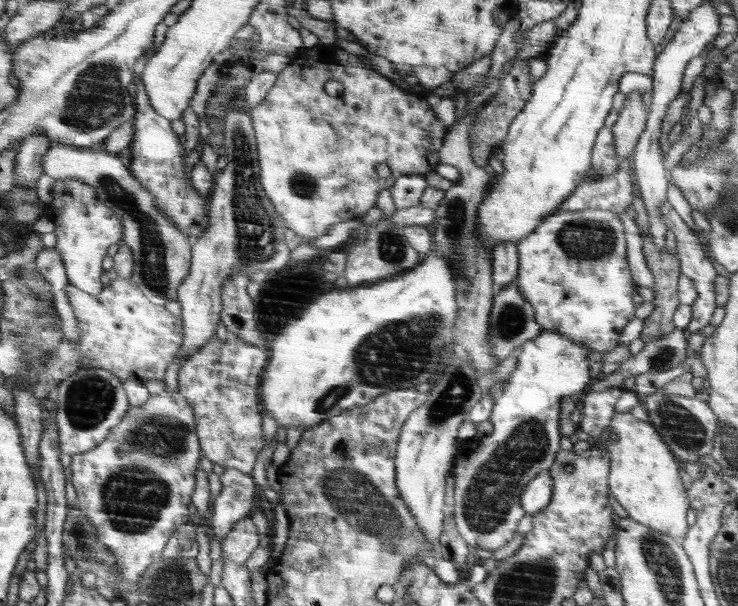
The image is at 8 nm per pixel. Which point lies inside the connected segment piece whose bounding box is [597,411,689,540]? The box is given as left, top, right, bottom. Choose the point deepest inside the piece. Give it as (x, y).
(644, 478)

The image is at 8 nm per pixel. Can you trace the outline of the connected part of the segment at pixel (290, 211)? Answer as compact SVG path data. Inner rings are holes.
M335 43L319 44L313 49L303 49L295 60L277 74L275 83L266 93L266 97L262 99L262 103L252 107L251 112L253 129L257 136L257 150L260 152L261 166L261 184L264 187L265 194L269 197L270 202L277 208L278 214L285 220L286 227L302 236L304 241L316 240L316 238L326 234L331 226L338 222L346 222L352 218L362 218L376 204L378 193L382 190L390 190L398 177L406 175L424 175L432 172L440 165L440 153L442 145L445 142L448 127L441 122L438 114L433 110L428 102L421 95L417 95L411 89L403 89L398 86L398 82L394 82L394 78L386 77L382 74L382 70L374 69L374 61L367 57L359 57L358 54L347 53ZM336 80L344 86L342 94L338 97L329 96L324 91L324 84ZM378 163L386 163L391 170L391 175L381 178L377 173Z

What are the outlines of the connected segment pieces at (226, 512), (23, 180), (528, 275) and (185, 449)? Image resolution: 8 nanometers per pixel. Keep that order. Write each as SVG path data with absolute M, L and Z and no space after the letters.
M226 468L220 476L222 483L222 492L216 498L213 498L211 504L214 511L212 512L213 535L222 542L233 530L233 526L246 516L251 516L254 503L255 484L250 473L246 474L240 470Z
M30 135L20 147L18 160L18 184L16 188L26 187L30 191L37 192L38 182L42 182L44 166L42 159L54 142L46 135Z
M598 209L554 212L534 232L520 240L517 249L518 291L534 307L534 319L541 330L557 330L575 343L584 343L599 353L616 348L622 328L634 318L636 310L632 300L632 280L628 278L624 228L616 213Z
M167 387L160 394L150 394L142 406L131 407L130 413L113 427L104 442L89 452L72 455L71 482L76 488L77 508L92 522L96 538L114 554L120 578L137 582L145 570L162 557L174 532L191 520L188 506L192 502L196 486L194 474L200 458L193 407L184 395Z

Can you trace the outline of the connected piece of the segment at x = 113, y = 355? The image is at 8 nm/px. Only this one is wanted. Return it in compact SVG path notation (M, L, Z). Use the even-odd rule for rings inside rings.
M130 277L111 280L98 294L68 285L66 298L76 316L80 335L76 341L64 338L56 355L43 364L39 382L33 388L39 403L44 397L51 396L62 381L81 369L108 370L122 381L138 380L142 384L164 379L170 360L180 351L182 338L185 338L180 317L164 310L162 305L158 308L150 302Z

